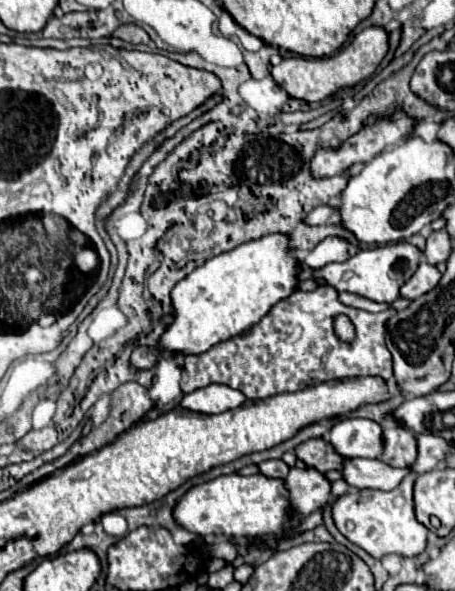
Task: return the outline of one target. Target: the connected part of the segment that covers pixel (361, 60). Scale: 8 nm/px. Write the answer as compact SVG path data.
M366 27L352 39L352 43L342 47L332 57L322 57L322 59L288 57L282 59L278 65L272 65L270 75L294 99L302 99L308 103L324 101L326 97L334 95L342 87L352 87L358 81L370 77L380 65L380 61L384 59L386 51L388 51L388 33L382 27Z

